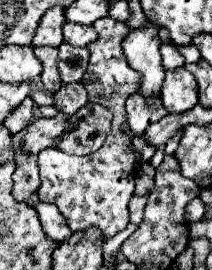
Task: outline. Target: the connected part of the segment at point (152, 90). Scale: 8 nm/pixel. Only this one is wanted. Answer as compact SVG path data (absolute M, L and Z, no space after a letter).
M151 20L143 28L131 30L127 38L123 40L123 52L131 64L131 68L139 70L143 74L139 90L147 96L159 96L163 86L163 66L161 66L161 54L159 54L159 26Z

